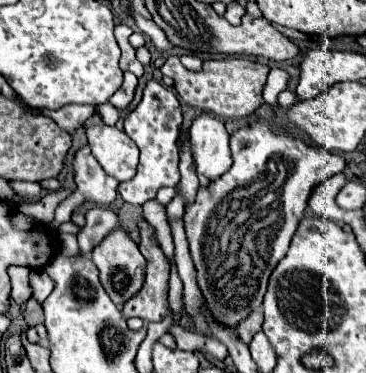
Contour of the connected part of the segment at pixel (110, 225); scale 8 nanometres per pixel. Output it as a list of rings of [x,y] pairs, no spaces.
[[[94,207],[86,213],[86,227],[78,233],[78,247],[82,255],[88,255],[114,227],[118,217],[110,207]]]

